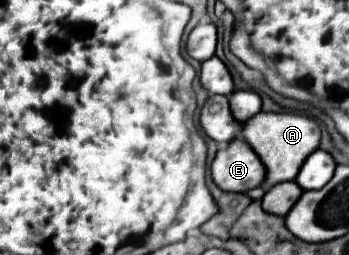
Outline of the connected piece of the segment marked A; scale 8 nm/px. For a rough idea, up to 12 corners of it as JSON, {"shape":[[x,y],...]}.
{"shape":[[259,112],[243,136],[262,187],[294,180],[321,130],[303,114]]}

